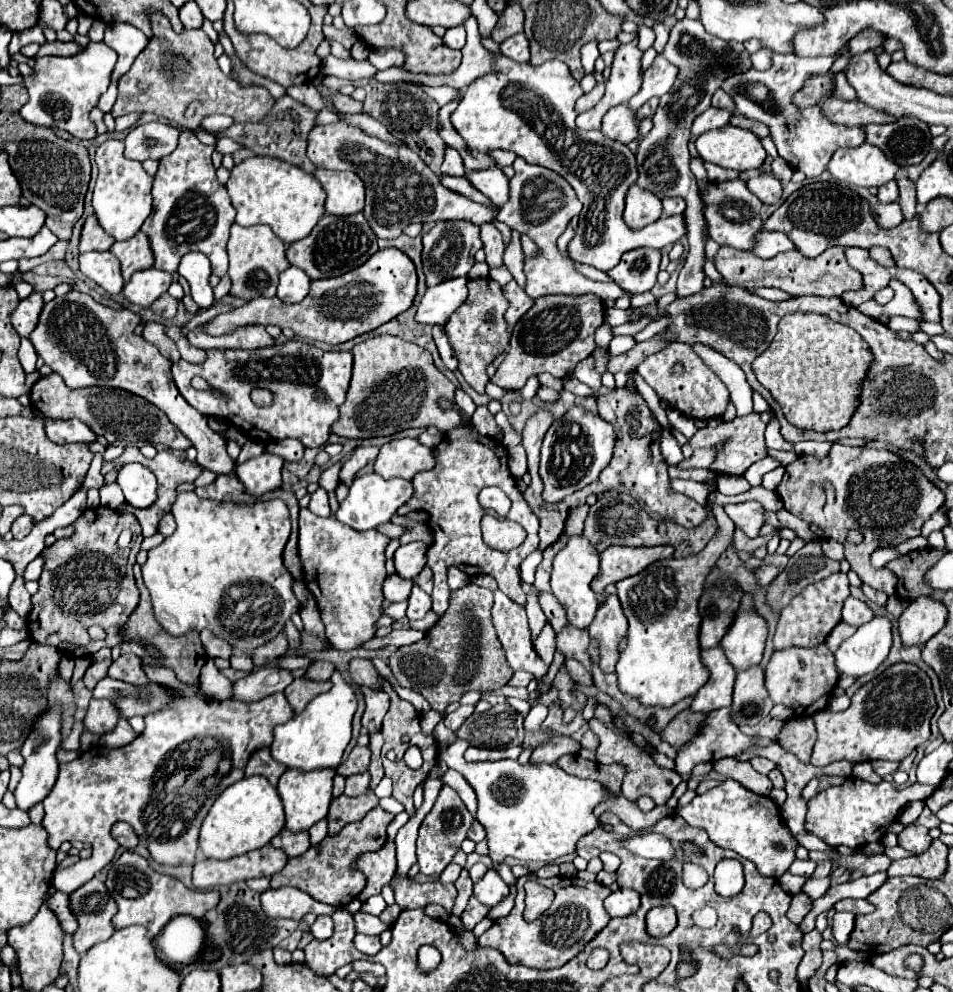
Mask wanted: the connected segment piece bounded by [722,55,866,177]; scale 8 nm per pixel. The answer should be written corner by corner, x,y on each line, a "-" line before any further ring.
776,55
772,61
772,69
756,71
750,69
746,73
734,74
722,85
730,93
736,103
736,111
750,119
762,121
770,127
770,137
776,141
778,153
786,159
794,169
802,171
806,177
818,177
830,157
840,147
860,147
866,139
864,131
858,127
838,127
826,121
818,107
798,109
792,105
792,93
798,91
810,75
828,73
836,57
798,57
798,55

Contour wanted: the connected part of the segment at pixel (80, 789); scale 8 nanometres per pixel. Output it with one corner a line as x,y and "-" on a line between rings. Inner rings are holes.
274,693
256,703
218,703
194,697
178,697
170,703
170,709
144,717
146,729
134,739
134,743
128,743
120,749
94,745
78,759
62,763
58,781
50,797
46,797
44,801
46,815
42,827
50,835
48,843
52,849
58,849
64,841
82,841
90,843
92,857
80,859
76,865
58,869
54,873
52,885
62,893
72,893
86,881
90,881
90,875
96,875
110,864
117,851
117,842
110,832
112,823
116,821
126,821
134,827
138,839
146,845
156,863
172,867
194,865
198,831
212,803
228,785
244,777
244,767
254,751
272,745
272,729
278,723
290,721
292,717
294,711
284,693
-
192,739
206,741
206,755
202,757
202,765
206,763
212,783
200,783
202,791
192,791
188,793
190,797
180,793
180,789
170,793
166,789
166,783
170,779
170,773
178,771
170,767
176,761
176,755
180,755
180,745

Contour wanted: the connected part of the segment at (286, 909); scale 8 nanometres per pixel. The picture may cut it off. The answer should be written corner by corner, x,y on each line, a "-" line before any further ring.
280,887
280,889
268,889
262,893
262,911
268,915
268,917
274,917
274,919
294,919
294,921
300,921
302,915
306,913
328,913
332,915
334,911
338,909
346,909
348,913
356,913
360,909
360,901
354,899
350,901
346,907
342,905
326,905
322,901
314,901
314,897
310,897
308,893
300,891
300,889
294,889
294,887

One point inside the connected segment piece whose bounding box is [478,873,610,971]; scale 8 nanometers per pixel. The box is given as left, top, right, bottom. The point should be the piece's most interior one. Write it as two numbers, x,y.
576,915

